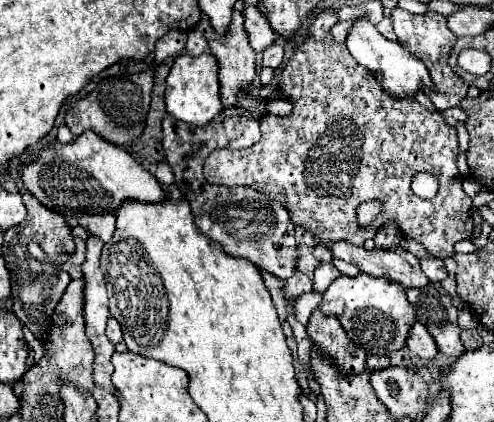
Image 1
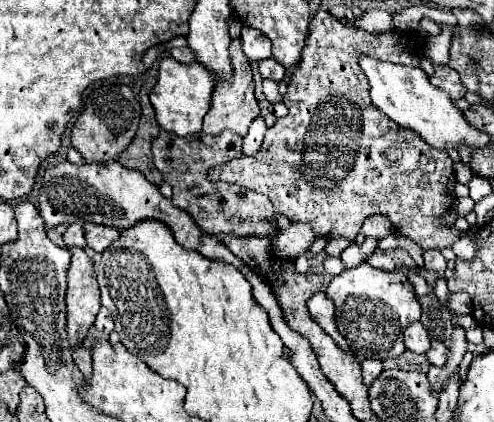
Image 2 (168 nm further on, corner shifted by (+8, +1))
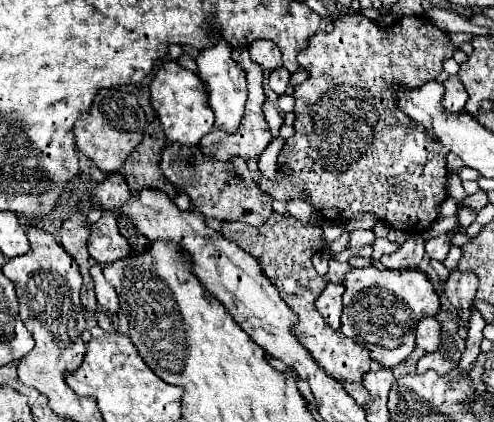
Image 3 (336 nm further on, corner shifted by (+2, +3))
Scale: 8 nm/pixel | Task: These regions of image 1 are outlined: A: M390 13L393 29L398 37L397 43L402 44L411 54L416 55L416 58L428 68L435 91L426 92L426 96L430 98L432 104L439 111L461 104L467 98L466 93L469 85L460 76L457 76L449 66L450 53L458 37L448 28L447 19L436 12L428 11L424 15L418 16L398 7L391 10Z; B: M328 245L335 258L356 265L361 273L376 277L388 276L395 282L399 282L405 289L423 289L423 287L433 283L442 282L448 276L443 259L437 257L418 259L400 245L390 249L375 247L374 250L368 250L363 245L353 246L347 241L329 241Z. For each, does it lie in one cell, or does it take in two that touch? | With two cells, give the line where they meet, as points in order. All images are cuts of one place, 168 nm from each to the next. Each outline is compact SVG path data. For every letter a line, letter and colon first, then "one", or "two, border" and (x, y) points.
A: one
B: two, border (420, 259), (420, 269), (432, 283)

